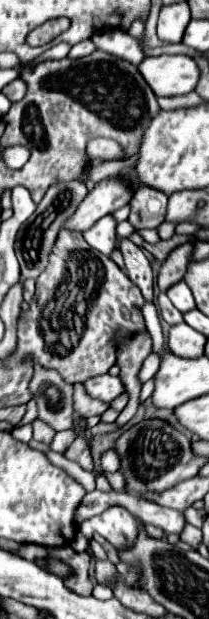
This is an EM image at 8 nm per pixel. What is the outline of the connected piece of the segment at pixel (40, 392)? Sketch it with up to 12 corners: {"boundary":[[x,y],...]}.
{"boundary":[[35,365],[29,389],[39,419],[73,427],[73,385]]}

